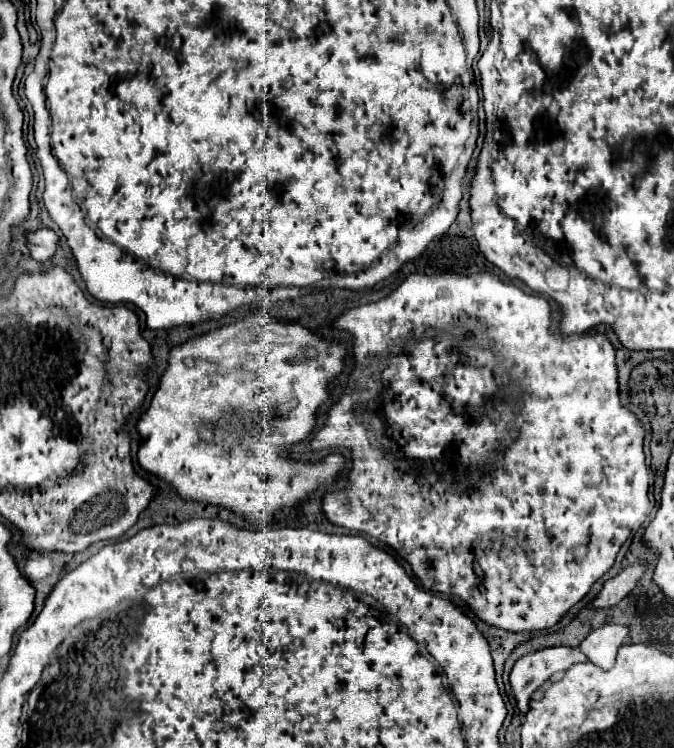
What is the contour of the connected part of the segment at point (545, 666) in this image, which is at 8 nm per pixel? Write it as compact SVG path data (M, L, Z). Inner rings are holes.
M550 647L520 657L510 673L510 685L520 709L520 715L528 711L530 695L546 683L554 673L566 671L574 663L582 663L586 657L580 649L572 647Z

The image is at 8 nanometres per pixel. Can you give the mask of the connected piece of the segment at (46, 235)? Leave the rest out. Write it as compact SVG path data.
M38 229L34 233L28 235L28 247L30 247L30 253L32 253L32 259L40 261L40 263L46 263L50 261L56 251L58 251L58 235L52 231L52 229Z

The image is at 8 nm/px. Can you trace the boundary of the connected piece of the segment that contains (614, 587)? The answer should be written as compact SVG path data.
M632 565L632 567L626 567L624 571L620 571L614 579L608 579L602 587L602 591L596 595L596 599L590 603L590 607L598 609L598 607L614 607L622 597L626 597L634 585L638 583L638 579L642 577L644 573L644 567L642 565Z

